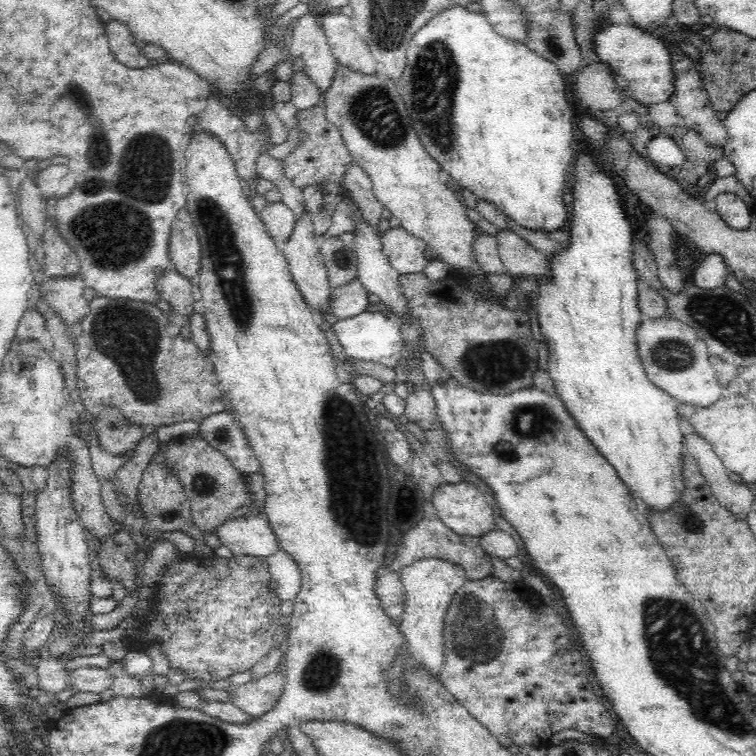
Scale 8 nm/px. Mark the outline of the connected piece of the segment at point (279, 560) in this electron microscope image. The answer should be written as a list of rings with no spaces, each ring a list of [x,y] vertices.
[[[278,551],[265,558],[269,566],[269,575],[276,581],[276,594],[282,602],[295,600],[302,586],[302,577],[296,561],[286,551]]]

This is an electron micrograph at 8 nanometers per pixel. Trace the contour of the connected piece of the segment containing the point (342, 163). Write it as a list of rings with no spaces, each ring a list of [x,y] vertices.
[[[319,105],[302,112],[298,111],[297,119],[300,125],[299,136],[305,132],[307,137],[304,141],[299,141],[287,157],[280,160],[286,179],[301,191],[307,187],[316,187],[321,191],[326,184],[341,185],[343,174],[349,169],[347,168],[349,162],[354,160],[344,144],[344,139],[340,136],[340,131],[328,121],[324,115],[324,108]]]

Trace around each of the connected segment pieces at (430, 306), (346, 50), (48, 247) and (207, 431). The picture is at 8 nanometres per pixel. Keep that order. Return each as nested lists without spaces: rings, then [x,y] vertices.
[[[422,272],[399,275],[399,281],[402,287],[402,292],[405,294],[407,298],[408,308],[411,311],[411,316],[413,320],[419,324],[420,329],[422,328],[423,337],[422,342],[424,343],[424,350],[428,351],[437,361],[442,365],[453,377],[458,381],[458,383],[464,385],[466,388],[474,389],[476,392],[482,392],[484,394],[494,394],[494,395],[506,395],[511,392],[516,392],[516,390],[520,390],[520,388],[528,388],[533,386],[532,376],[534,376],[534,372],[538,370],[538,345],[539,342],[534,339],[534,336],[531,332],[529,316],[524,313],[523,310],[519,308],[506,308],[501,302],[505,299],[506,293],[511,289],[513,278],[508,274],[494,274],[494,275],[486,275],[486,285],[488,288],[484,289],[483,284],[474,278],[473,276],[469,276],[468,283],[476,288],[476,292],[469,291],[466,287],[466,283],[463,280],[454,280],[452,276],[448,276],[448,278],[444,278],[444,280],[440,280],[440,284],[437,284],[436,281],[431,281],[426,277],[426,275]]]
[[[329,9],[323,16],[321,28],[337,64],[368,76],[381,71],[370,49],[351,27],[351,17]]]
[[[47,217],[46,232],[41,238],[45,258],[43,271],[47,277],[68,277],[71,279],[79,274],[80,262],[73,249],[58,233],[57,225],[52,217]]]
[[[226,411],[210,415],[199,423],[200,436],[218,449],[244,475],[258,473],[261,465],[251,450],[243,430]]]

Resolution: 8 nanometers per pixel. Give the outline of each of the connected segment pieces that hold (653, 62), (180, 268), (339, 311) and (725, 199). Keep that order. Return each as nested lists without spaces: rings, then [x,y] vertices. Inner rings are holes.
[[[608,24],[592,38],[596,54],[601,62],[609,67],[612,74],[619,74],[628,80],[624,94],[630,95],[642,106],[652,106],[670,100],[674,94],[671,55],[666,46],[650,32],[634,25]]]
[[[182,208],[172,224],[168,257],[173,269],[190,279],[198,277],[201,264],[201,245],[193,217]]]
[[[353,278],[348,284],[338,286],[330,292],[329,311],[337,321],[345,320],[366,312],[368,292],[360,284],[358,278]]]
[[[731,193],[718,194],[710,208],[715,210],[722,221],[734,230],[747,229],[752,224],[751,210],[744,201]]]

